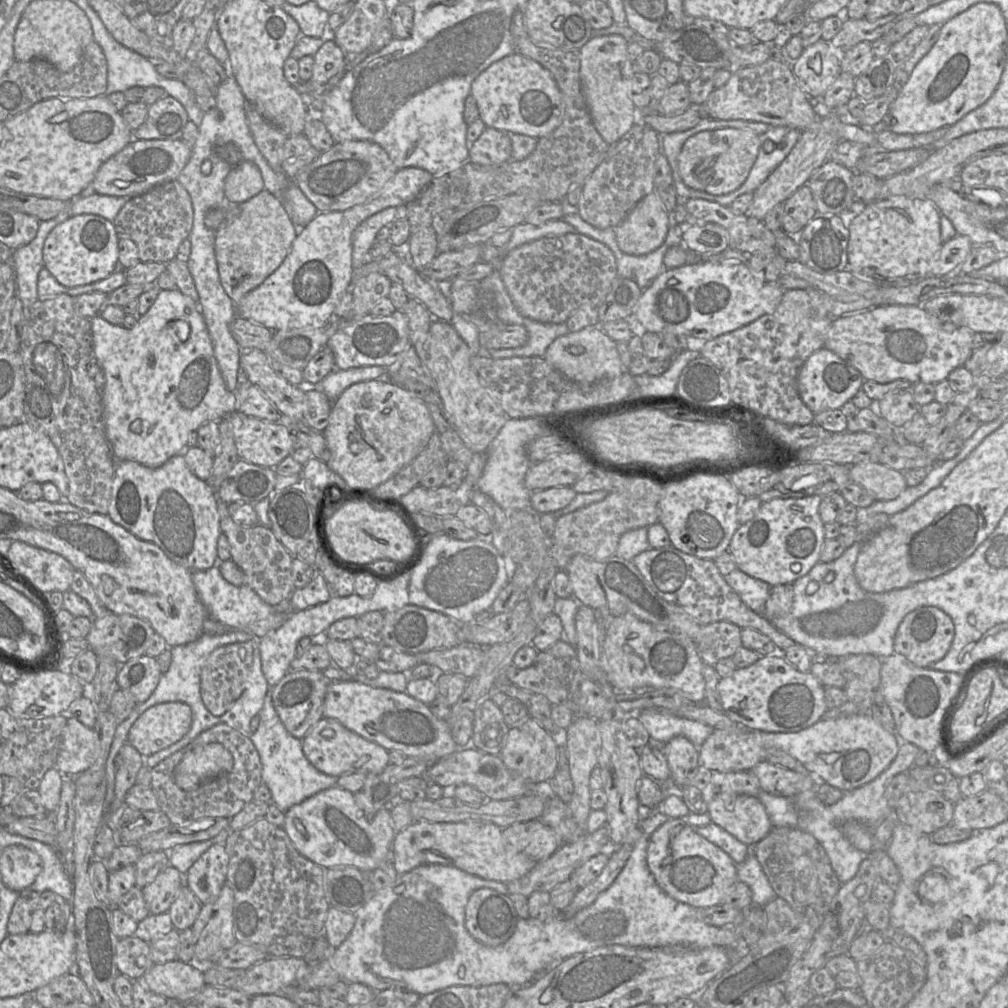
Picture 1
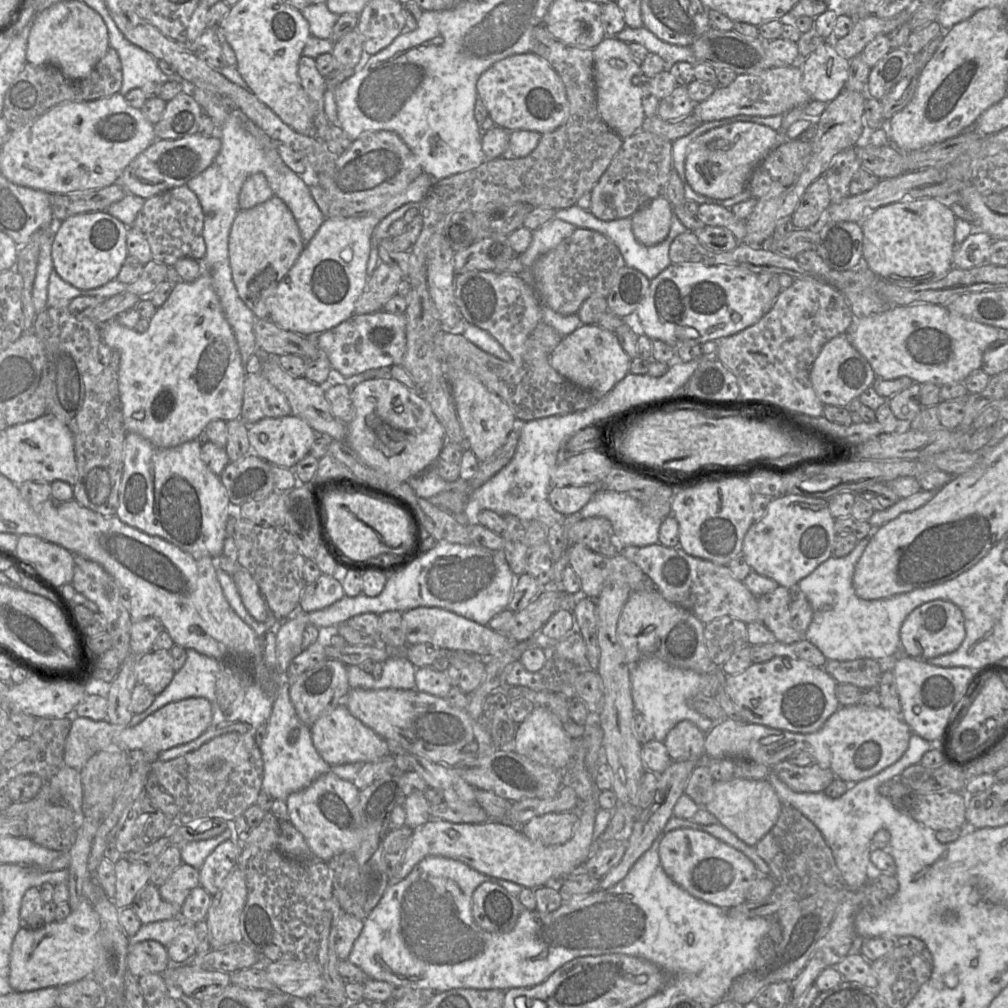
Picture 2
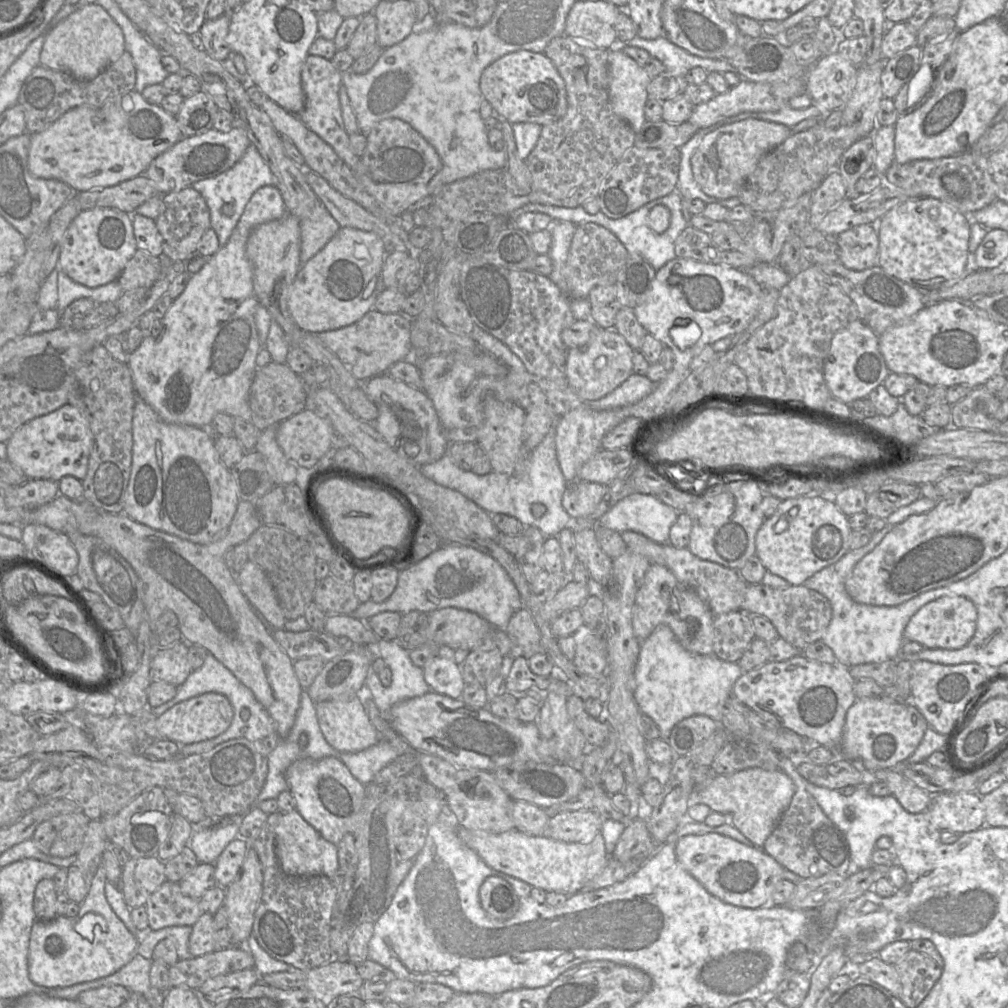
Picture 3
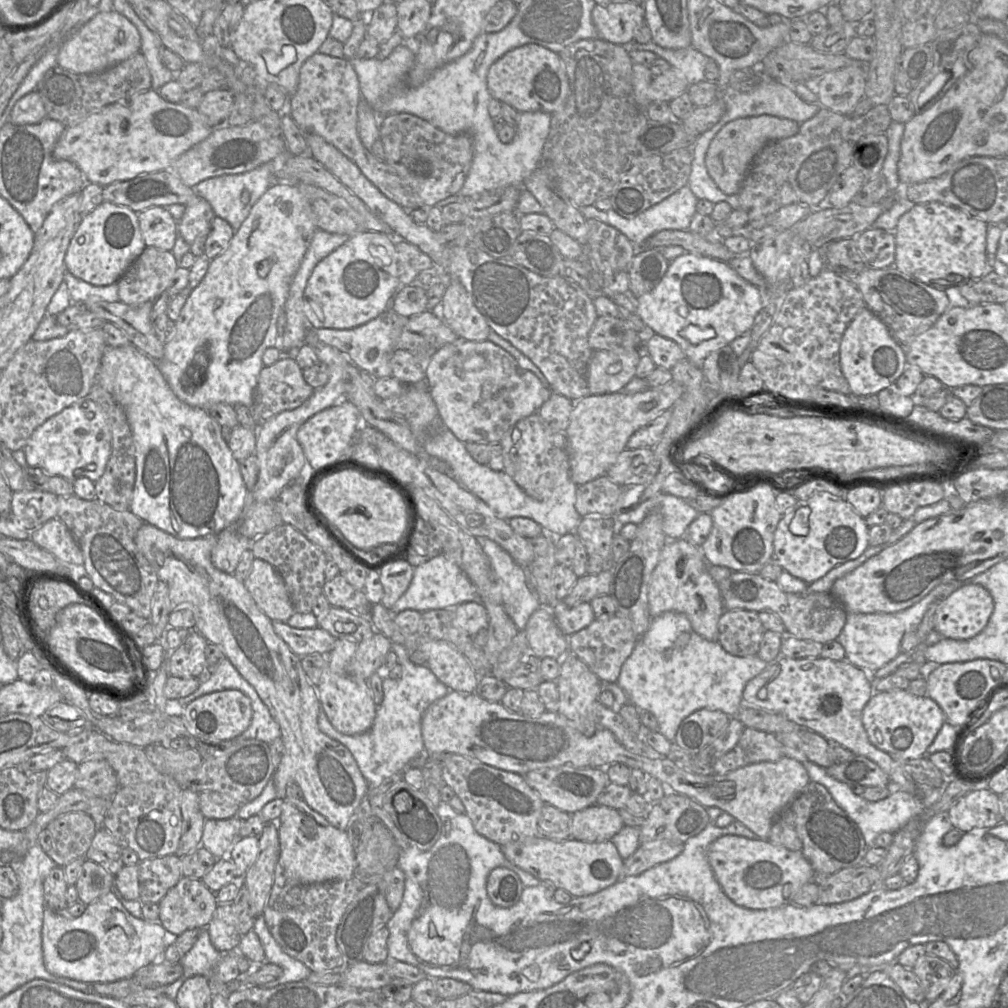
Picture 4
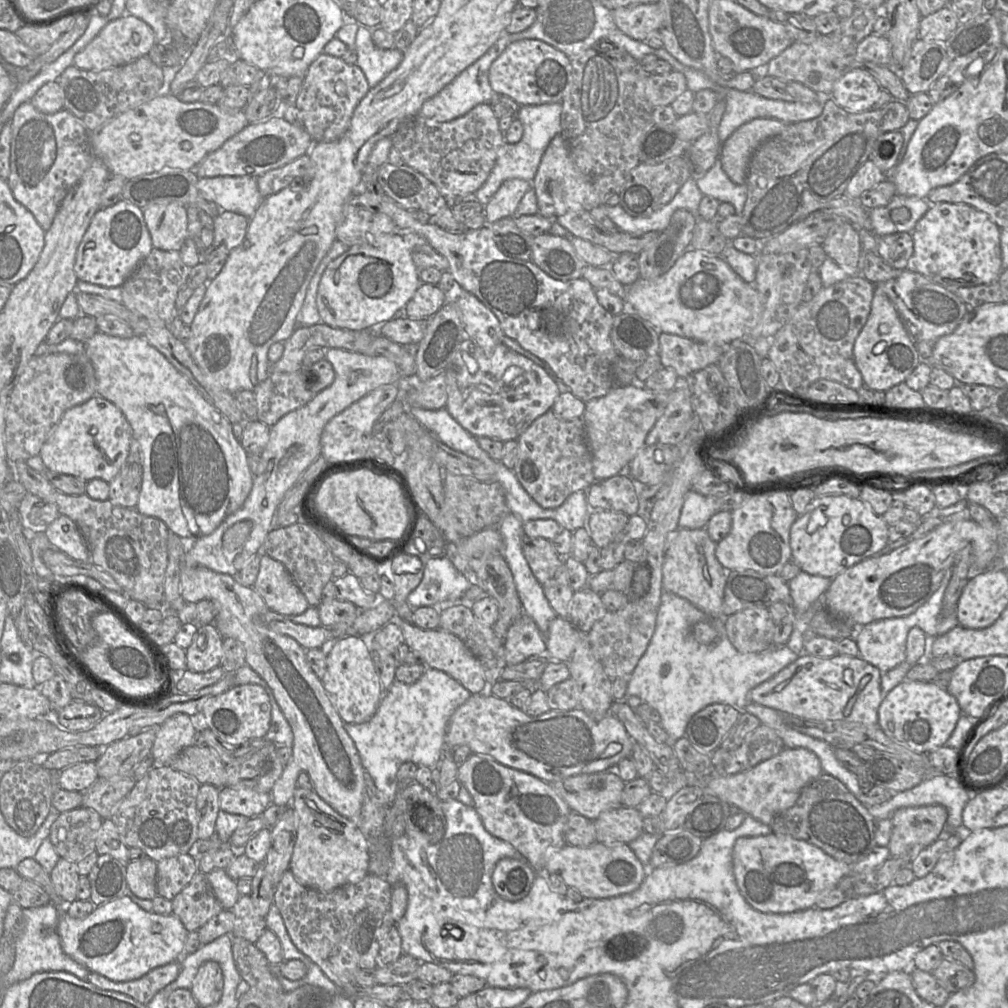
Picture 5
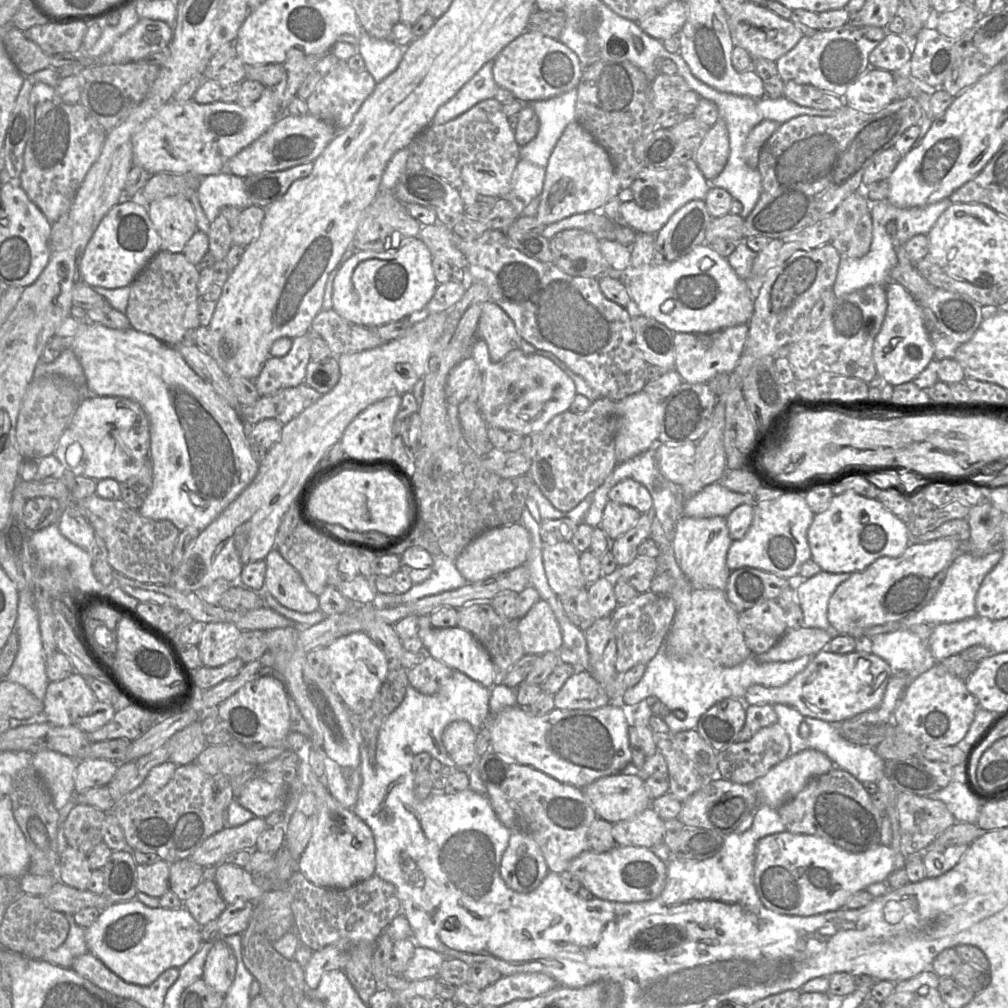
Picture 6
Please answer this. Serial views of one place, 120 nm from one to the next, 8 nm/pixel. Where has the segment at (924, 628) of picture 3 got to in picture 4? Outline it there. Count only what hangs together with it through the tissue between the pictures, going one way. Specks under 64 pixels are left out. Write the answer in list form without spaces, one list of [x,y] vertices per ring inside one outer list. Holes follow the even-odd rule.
[[[964,583],[939,600],[934,614],[934,630],[944,638],[972,638],[986,627],[993,610],[994,601],[986,588]]]

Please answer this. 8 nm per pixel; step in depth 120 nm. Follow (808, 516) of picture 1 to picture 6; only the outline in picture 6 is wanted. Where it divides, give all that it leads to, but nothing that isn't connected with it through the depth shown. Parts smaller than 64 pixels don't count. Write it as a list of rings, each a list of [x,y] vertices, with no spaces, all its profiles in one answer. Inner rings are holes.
[[[852,490],[834,495],[828,509],[814,515],[807,532],[811,559],[830,573],[862,571],[876,559],[900,556],[910,544],[908,525],[877,499],[869,499]]]

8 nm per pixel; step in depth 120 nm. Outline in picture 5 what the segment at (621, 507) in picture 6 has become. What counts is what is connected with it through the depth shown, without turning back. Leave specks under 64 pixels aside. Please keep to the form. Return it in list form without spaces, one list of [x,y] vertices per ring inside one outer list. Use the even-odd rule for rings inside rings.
[[[591,510],[585,520],[586,529],[593,544],[603,549],[624,530],[629,516],[613,510]]]

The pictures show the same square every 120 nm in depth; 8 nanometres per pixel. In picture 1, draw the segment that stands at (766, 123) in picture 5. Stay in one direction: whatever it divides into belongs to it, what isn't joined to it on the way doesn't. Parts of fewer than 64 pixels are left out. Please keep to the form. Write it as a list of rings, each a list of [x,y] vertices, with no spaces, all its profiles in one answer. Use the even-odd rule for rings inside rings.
[[[750,129],[706,130],[689,137],[678,155],[678,171],[685,185],[711,195],[726,195],[747,179],[759,151],[759,135]]]

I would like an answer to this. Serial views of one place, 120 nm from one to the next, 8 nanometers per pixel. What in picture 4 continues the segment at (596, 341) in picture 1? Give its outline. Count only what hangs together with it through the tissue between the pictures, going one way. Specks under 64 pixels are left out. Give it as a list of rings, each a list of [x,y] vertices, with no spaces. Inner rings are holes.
[[[640,348],[595,350],[587,369],[590,394],[608,394],[622,391],[635,377],[642,354]]]

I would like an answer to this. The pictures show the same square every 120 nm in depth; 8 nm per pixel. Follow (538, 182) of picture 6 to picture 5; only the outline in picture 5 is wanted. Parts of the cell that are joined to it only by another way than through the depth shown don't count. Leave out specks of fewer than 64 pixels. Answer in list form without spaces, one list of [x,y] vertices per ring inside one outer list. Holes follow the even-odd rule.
[[[522,179],[505,181],[495,195],[484,205],[486,224],[500,219],[513,217],[525,193],[532,188],[532,183]]]

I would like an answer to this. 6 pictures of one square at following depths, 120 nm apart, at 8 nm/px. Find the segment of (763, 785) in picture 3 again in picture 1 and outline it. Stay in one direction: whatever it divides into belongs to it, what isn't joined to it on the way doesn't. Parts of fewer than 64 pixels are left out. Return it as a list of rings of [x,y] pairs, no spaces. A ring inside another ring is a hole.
[[[715,796],[708,805],[708,814],[713,823],[750,847],[764,838],[772,828],[765,806],[755,796]]]

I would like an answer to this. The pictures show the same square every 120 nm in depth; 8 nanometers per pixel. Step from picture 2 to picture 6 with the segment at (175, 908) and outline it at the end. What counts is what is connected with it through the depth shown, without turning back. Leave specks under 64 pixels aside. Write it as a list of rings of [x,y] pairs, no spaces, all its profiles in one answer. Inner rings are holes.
[[[204,878],[183,902],[183,907],[202,926],[216,920],[227,906],[217,884],[211,878]]]

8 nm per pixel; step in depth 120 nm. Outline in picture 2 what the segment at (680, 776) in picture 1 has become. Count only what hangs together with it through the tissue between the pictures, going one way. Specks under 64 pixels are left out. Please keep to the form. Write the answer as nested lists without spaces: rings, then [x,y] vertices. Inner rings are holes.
[[[683,720],[669,731],[664,744],[672,761],[701,760],[705,757],[705,737],[694,723]]]

